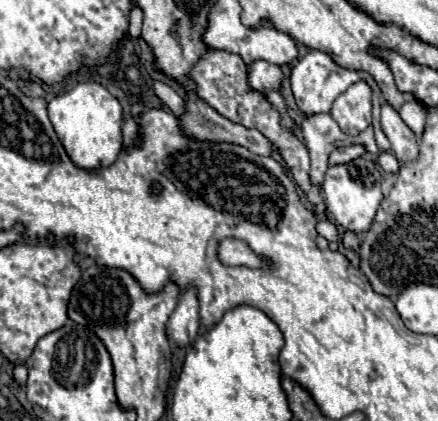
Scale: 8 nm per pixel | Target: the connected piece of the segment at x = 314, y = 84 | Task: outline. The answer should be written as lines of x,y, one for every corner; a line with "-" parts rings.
310,50
304,58
300,58
296,62
296,66
292,68
290,74
290,82
292,82
292,92
296,98
298,108
304,114
328,114
332,108
332,102
336,100
336,96
344,94
356,80
366,80
372,88
372,128
374,128
374,136
376,136
376,144
380,150
390,150
388,138
382,134
380,128
380,86
372,80
372,76
368,72
360,72
360,70
346,70
342,66
338,66
326,52
318,52
318,50

